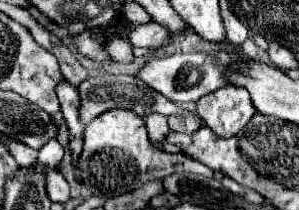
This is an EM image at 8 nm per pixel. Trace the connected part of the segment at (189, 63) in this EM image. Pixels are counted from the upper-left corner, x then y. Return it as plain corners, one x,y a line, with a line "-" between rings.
188,53
188,55
170,55
170,57
152,57
150,61
146,61
140,71
136,73
138,79
142,79
150,89
162,93
166,99
170,101
176,101
176,103
196,103
200,97
228,85
224,79
222,79
222,71
238,61
238,59
250,59
246,55
228,55
228,53

